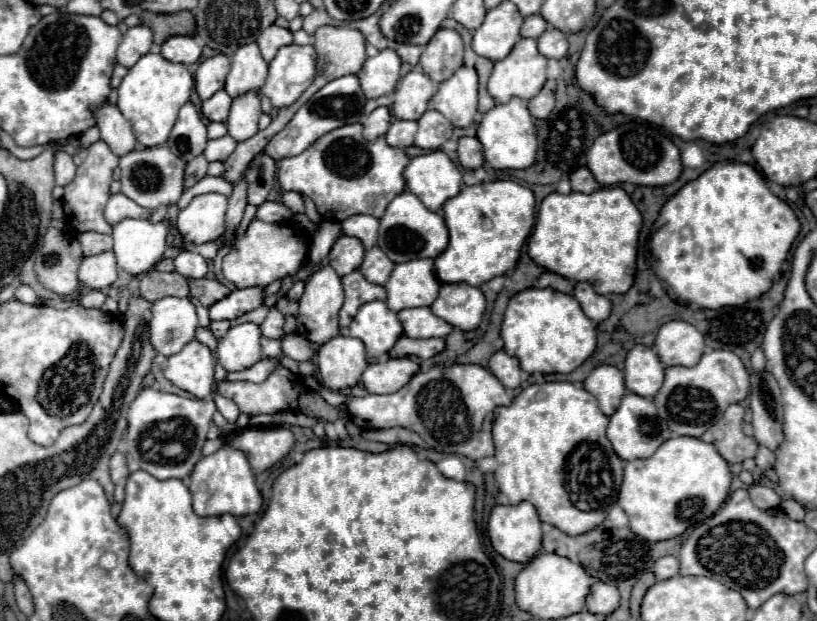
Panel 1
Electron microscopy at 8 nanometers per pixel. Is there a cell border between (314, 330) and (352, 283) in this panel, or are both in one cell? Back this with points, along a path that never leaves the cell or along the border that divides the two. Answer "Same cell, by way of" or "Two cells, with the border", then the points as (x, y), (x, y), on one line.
Two cells, with the border (341, 277), (341, 282), (344, 290), (344, 302), (343, 307), (339, 312), (339, 324), (343, 330)

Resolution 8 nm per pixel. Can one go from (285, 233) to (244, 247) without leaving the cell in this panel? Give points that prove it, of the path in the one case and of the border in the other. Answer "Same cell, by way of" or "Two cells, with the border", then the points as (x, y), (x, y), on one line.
Same cell, by way of (264, 240)

